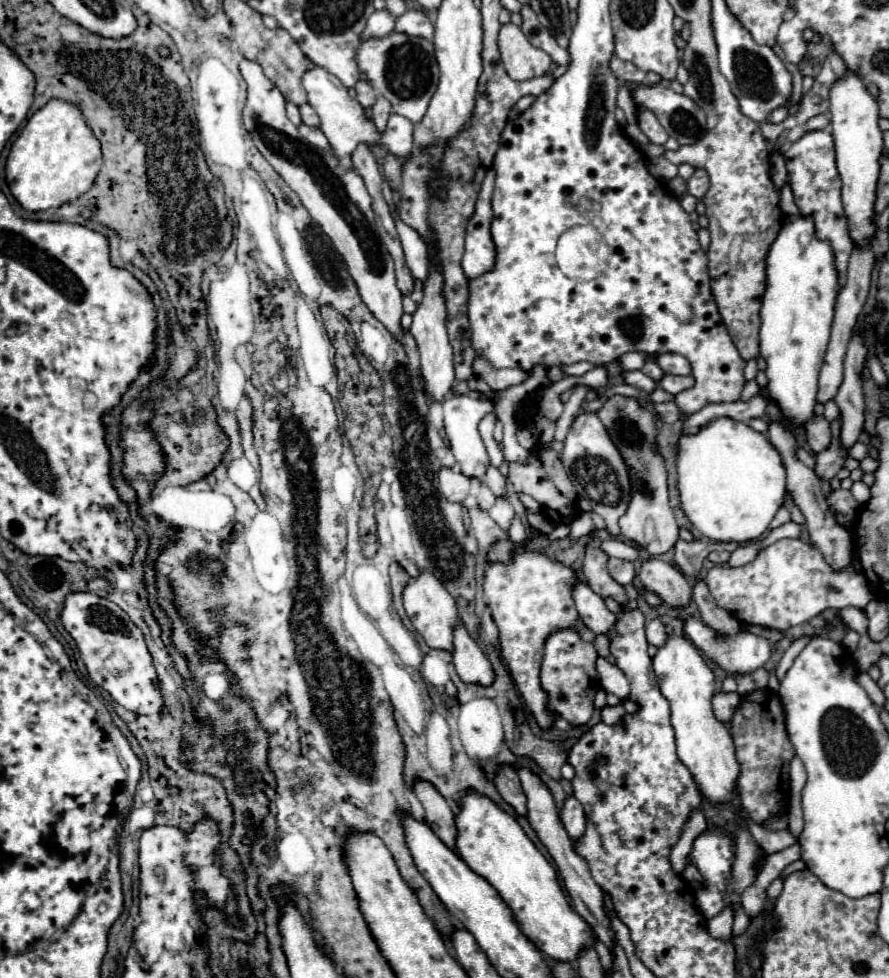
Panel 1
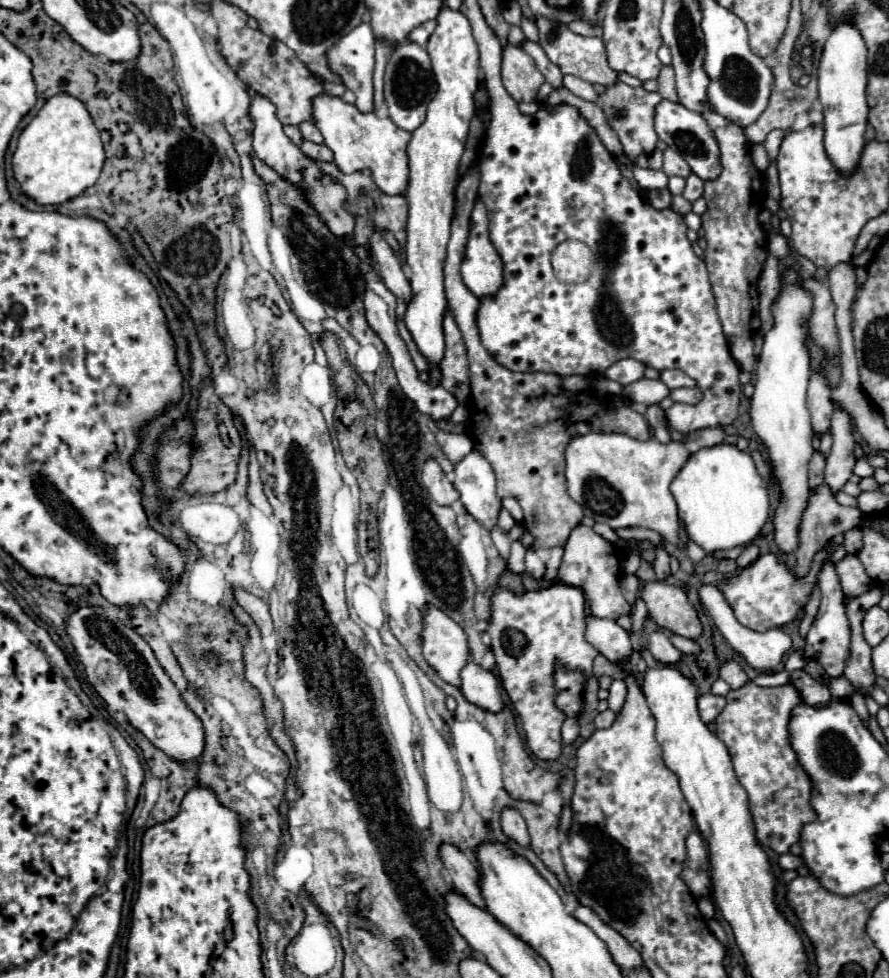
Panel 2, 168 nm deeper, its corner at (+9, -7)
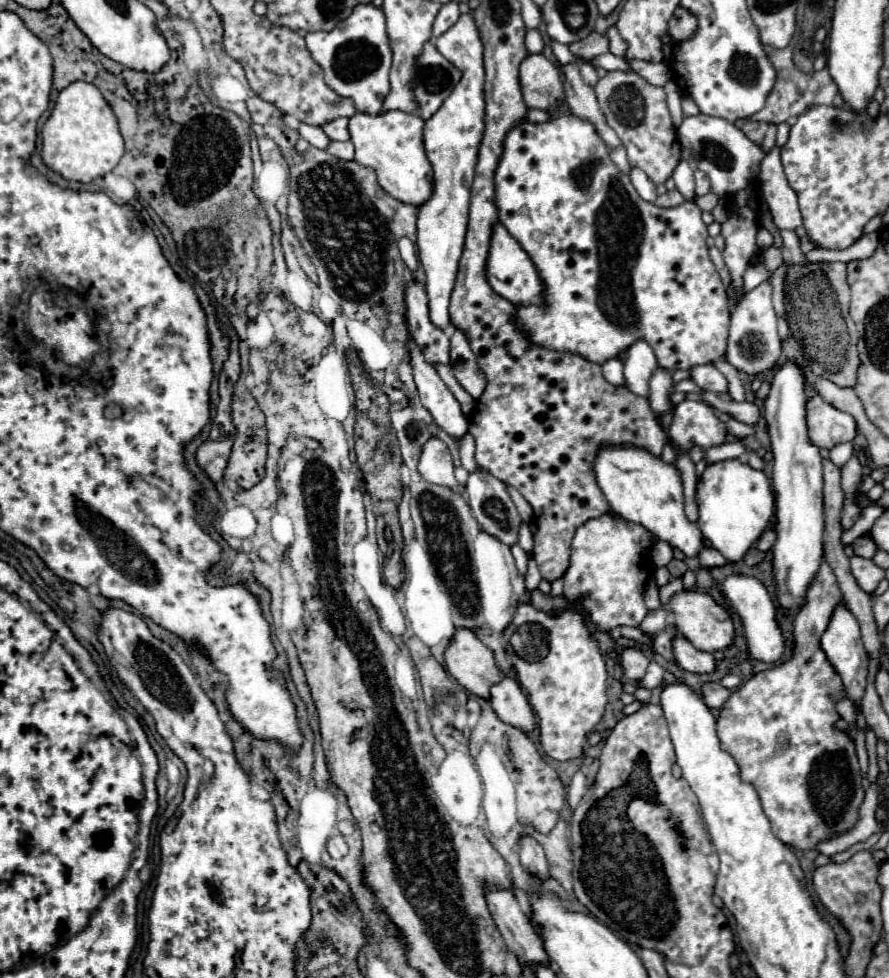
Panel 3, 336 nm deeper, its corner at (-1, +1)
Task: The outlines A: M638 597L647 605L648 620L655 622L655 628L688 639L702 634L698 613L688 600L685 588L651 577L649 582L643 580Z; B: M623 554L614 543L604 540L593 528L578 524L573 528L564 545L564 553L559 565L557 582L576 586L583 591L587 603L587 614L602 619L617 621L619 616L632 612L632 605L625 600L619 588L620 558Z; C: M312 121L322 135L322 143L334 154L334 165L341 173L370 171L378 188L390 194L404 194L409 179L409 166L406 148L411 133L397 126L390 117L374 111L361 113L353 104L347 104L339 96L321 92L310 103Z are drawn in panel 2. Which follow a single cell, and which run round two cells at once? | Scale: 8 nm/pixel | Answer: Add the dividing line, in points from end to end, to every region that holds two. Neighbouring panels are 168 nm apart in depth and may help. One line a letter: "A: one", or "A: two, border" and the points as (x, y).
A: one
B: one
C: one

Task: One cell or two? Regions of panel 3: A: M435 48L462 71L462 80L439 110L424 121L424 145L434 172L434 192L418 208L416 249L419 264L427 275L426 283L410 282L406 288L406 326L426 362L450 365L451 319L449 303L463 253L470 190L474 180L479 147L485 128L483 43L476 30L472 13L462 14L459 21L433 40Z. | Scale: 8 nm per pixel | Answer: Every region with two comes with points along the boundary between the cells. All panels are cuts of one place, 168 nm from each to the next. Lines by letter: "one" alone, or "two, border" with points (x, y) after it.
A: two, border (424, 285), (430, 318), (448, 332)

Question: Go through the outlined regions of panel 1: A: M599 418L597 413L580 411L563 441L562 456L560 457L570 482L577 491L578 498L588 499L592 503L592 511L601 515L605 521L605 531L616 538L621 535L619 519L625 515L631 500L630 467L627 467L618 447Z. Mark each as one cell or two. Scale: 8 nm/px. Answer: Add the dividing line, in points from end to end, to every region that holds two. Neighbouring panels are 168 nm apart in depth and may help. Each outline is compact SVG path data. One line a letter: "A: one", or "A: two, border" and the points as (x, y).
A: one

